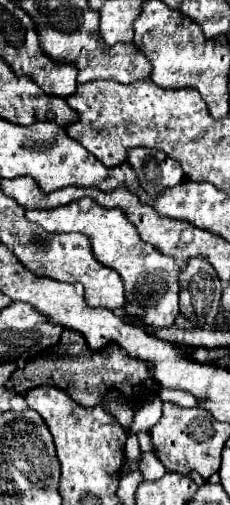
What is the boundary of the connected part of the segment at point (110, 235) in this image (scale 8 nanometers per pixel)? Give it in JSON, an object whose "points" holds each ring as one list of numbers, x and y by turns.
{"points":[[80,198,70,202,68,206,60,206,56,210,26,210,26,218,36,222,50,234,66,234,66,232,80,232,86,234,92,252,98,262,116,270,126,288,126,302,124,302,124,316,130,320,140,320,146,334,152,334,158,328,174,326,180,310,178,310,178,274,180,268,176,266,174,258,160,254,154,246,140,240,136,228,126,220,120,208,102,208,90,198]]}

